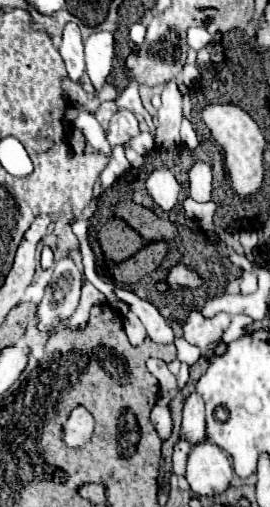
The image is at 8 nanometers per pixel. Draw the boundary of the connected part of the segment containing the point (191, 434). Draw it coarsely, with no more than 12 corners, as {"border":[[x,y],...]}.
{"border":[[196,391],[184,401],[182,435],[206,439],[204,401]]}

